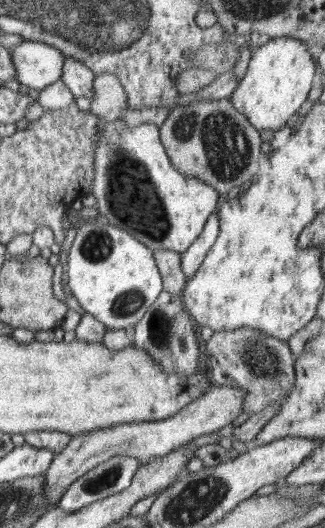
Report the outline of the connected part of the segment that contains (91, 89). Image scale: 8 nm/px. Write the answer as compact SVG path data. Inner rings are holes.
M64 56L63 77L60 79L76 98L86 97L91 101L96 95L96 87L93 86L96 76L87 65L76 58Z

